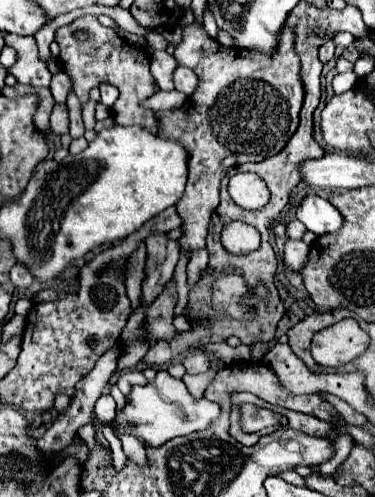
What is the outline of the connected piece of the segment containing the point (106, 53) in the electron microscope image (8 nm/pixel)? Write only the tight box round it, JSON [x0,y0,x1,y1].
[55,20,159,132]

